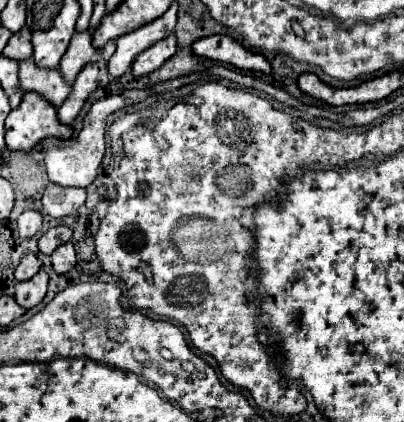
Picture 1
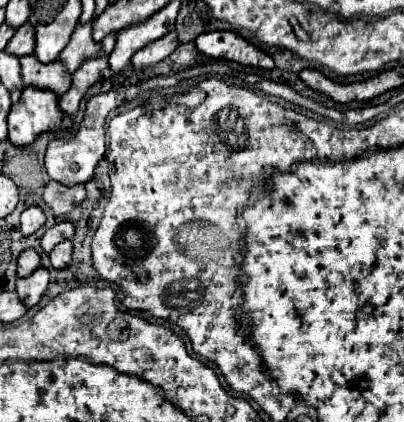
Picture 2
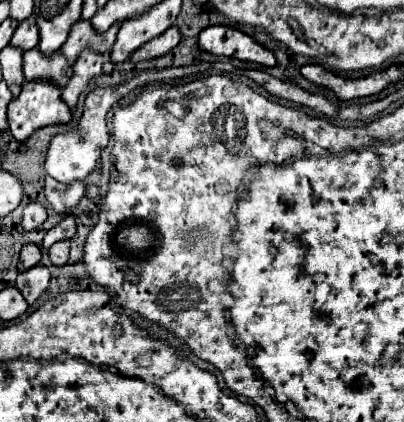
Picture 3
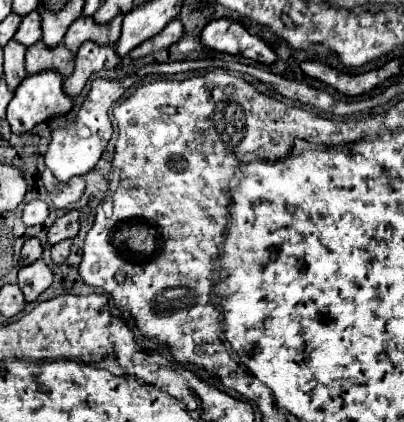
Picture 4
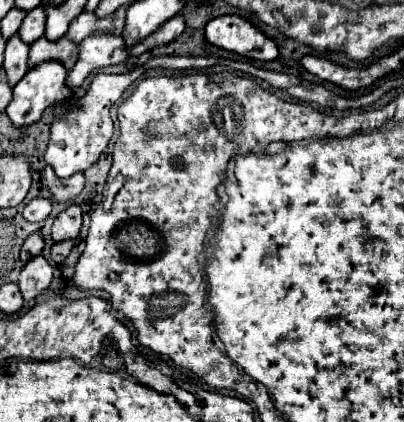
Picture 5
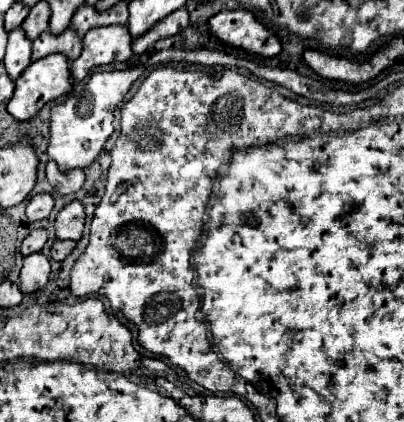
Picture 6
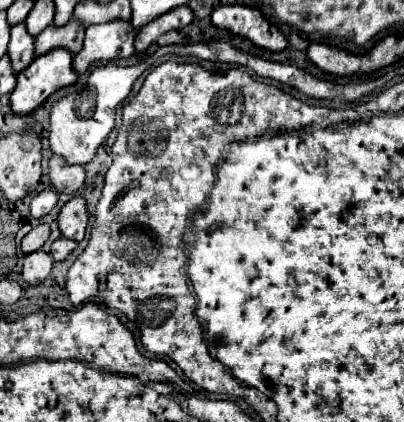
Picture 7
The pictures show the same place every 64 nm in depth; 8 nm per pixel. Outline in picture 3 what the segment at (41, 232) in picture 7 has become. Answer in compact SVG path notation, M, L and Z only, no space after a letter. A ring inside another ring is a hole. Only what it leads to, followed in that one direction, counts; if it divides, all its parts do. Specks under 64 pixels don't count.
M26 244L22 248L22 254L20 254L20 264L18 264L18 270L24 272L32 266L36 266L40 262L40 248L36 244Z

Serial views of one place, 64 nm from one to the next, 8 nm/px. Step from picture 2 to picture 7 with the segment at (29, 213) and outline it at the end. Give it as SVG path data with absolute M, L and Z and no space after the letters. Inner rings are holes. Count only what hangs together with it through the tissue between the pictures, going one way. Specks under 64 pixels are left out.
M46 186L46 188L32 200L32 204L30 204L32 216L34 216L34 218L46 216L46 214L56 206L56 202L58 202L58 192L56 192L52 186Z

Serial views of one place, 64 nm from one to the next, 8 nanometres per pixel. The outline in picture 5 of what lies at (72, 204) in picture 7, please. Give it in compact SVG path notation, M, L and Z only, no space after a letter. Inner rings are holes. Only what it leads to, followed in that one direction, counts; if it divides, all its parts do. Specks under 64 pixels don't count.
M78 204L68 206L64 212L58 214L52 226L52 240L62 242L62 240L74 240L80 234L82 226L82 208Z

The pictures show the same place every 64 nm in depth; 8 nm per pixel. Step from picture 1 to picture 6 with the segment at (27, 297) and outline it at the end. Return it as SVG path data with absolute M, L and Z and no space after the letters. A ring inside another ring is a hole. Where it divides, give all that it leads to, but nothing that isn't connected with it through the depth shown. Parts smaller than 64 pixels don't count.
M38 252L24 258L24 266L20 272L20 290L24 294L32 294L34 290L42 288L50 276L50 260Z

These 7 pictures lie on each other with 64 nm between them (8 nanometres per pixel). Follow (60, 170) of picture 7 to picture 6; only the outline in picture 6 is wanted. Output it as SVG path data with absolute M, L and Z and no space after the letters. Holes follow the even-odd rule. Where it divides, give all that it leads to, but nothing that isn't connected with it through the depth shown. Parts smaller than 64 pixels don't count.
M50 160L48 166L46 166L46 178L48 178L48 182L52 184L52 188L54 188L58 194L62 194L62 196L66 196L66 194L76 194L76 192L84 186L84 170L76 168L76 170L72 170L72 172L60 172L60 170L56 168L56 164L52 164L52 160Z

